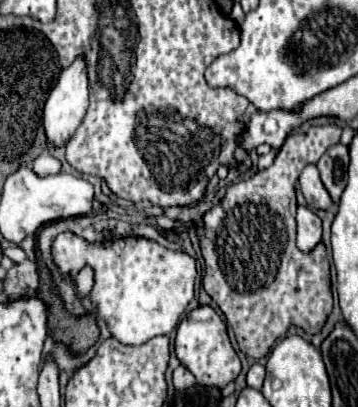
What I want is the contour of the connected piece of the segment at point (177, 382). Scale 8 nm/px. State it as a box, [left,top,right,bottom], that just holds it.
[173,366,195,390]

